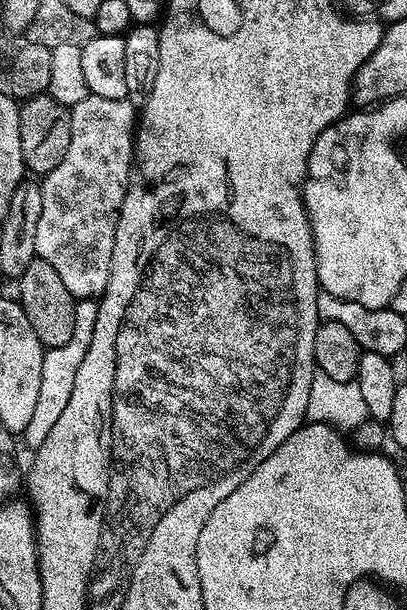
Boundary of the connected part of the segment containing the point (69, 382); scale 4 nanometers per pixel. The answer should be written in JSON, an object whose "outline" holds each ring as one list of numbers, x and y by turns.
{"outline":[[93,299,78,300,74,305,74,325,72,338,59,348,47,348,42,354,42,369,40,370,40,394,36,394,36,410,28,421,28,428,21,429,20,436,26,439,30,450,36,450,44,442,48,430,56,426,56,418,64,414,64,406,68,406,68,398,74,389,76,370,88,350,88,342,92,342,92,330,98,313,97,303]]}

